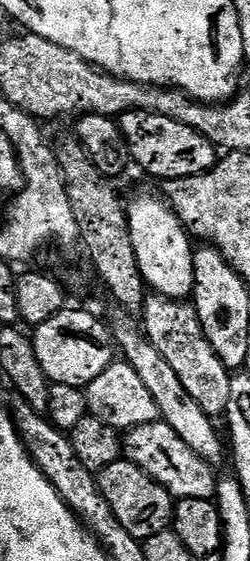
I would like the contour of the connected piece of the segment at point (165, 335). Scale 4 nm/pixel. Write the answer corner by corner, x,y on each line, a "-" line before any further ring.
152,293
144,301
140,317
141,320
144,319
147,340
171,364
189,397
211,417
223,416
230,401
230,393
234,389
234,383
230,379
232,375
212,351
211,344
200,327
198,312
193,304
179,298

